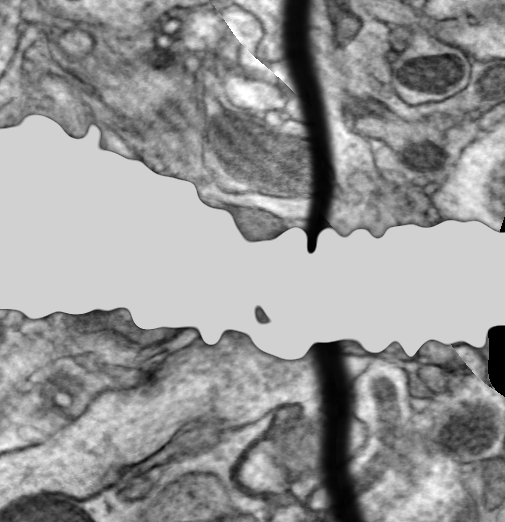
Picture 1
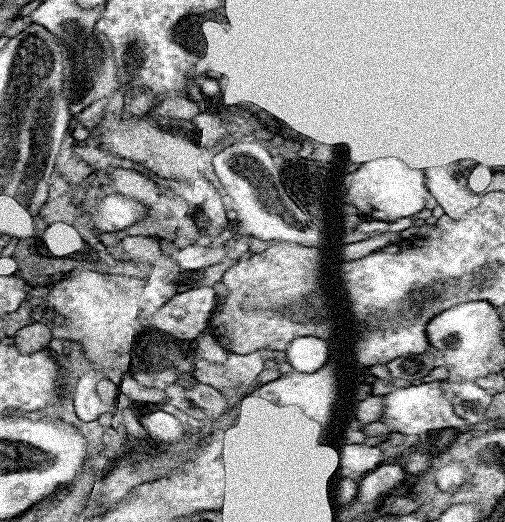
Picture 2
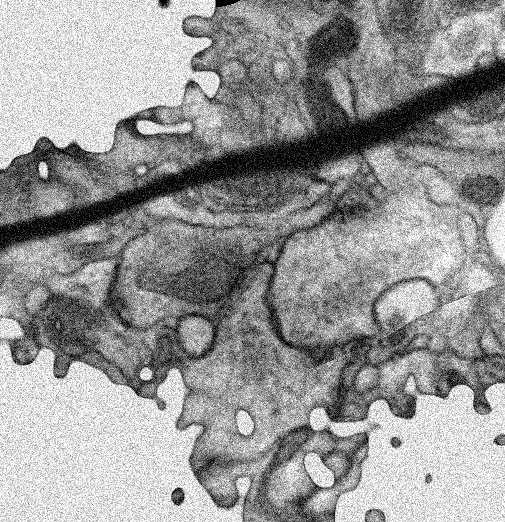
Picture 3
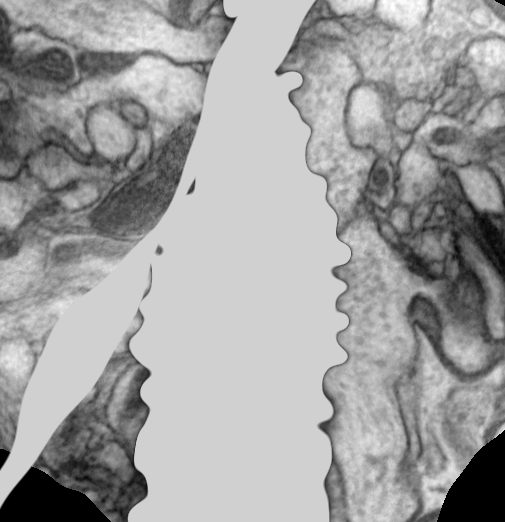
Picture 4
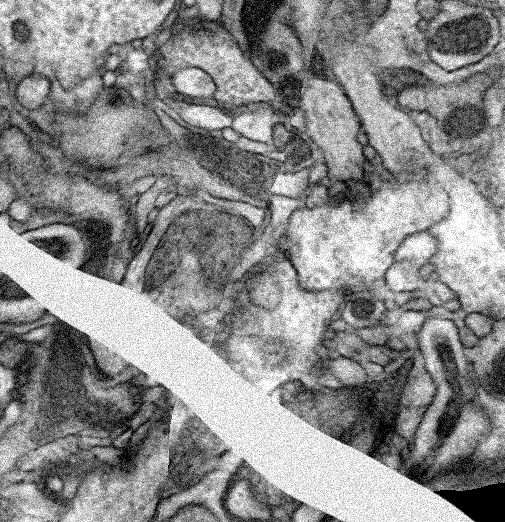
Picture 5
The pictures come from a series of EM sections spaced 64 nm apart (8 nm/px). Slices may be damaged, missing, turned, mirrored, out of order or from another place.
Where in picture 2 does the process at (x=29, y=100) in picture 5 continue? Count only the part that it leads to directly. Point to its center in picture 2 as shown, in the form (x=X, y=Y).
(x=140, y=101)

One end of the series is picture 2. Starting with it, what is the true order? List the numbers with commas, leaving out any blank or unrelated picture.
2, 3, 4, 1, 5

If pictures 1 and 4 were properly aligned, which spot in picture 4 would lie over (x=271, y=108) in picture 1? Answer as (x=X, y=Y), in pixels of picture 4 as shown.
(x=109, y=175)

